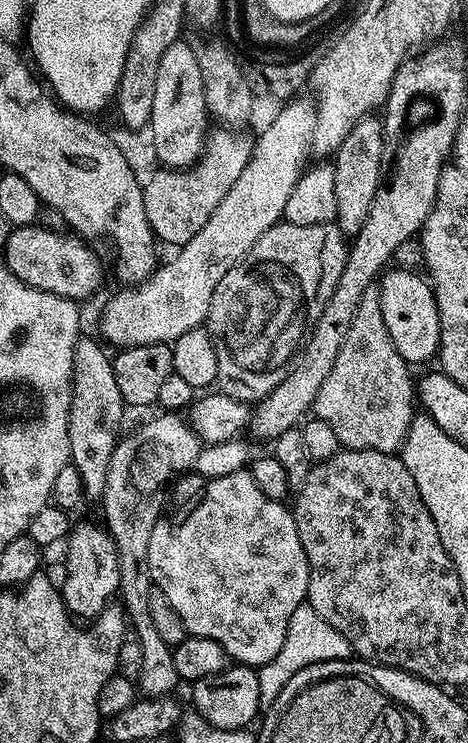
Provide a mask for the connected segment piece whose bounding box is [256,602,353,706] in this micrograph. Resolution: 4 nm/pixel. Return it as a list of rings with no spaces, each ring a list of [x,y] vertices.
[[[307,602],[300,604],[290,618],[290,626],[286,626],[286,642],[282,642],[282,650],[278,650],[278,654],[274,654],[270,662],[259,665],[256,677],[261,705],[272,704],[274,698],[282,694],[282,686],[286,686],[286,682],[290,682],[290,678],[294,678],[298,670],[306,670],[306,666],[321,664],[327,660],[347,660],[352,655],[353,650],[346,642],[346,638],[342,638],[342,634],[338,634],[338,630],[334,630],[330,622],[323,620],[312,609],[311,604]]]

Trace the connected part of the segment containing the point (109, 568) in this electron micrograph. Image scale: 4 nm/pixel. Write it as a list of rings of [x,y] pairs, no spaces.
[[[103,523],[80,524],[71,529],[66,537],[68,553],[62,556],[66,566],[66,582],[62,589],[64,604],[69,613],[77,617],[92,618],[100,609],[107,607],[108,600],[117,595],[120,587],[120,555],[111,533]]]

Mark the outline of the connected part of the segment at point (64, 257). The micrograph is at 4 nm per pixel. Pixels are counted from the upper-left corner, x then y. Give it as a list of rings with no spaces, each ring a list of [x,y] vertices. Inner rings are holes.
[[[29,226],[26,228],[13,227],[7,244],[2,248],[2,259],[7,262],[8,269],[24,284],[37,288],[43,292],[53,292],[67,300],[83,302],[87,296],[92,296],[100,288],[104,280],[104,268],[100,260],[83,244],[81,237],[76,234],[67,236],[67,231],[49,231],[41,226]]]

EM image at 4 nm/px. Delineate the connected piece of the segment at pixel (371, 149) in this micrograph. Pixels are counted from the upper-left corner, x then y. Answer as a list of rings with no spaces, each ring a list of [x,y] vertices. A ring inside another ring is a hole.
[[[370,114],[359,121],[334,153],[334,198],[338,198],[334,223],[348,238],[356,236],[358,230],[362,230],[362,222],[366,222],[366,214],[370,214],[370,202],[374,202],[374,194],[382,187],[380,167],[384,164],[385,133],[381,121],[375,118],[375,115]]]

